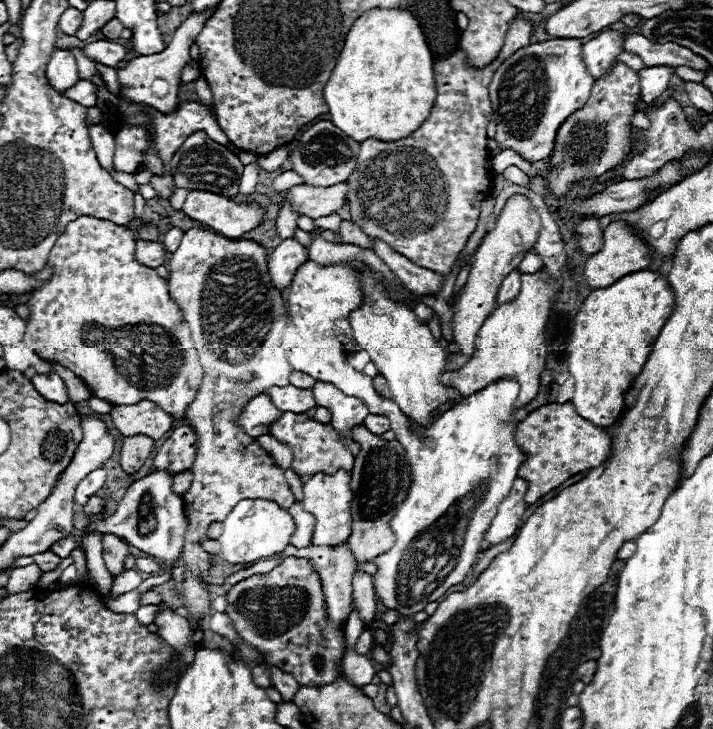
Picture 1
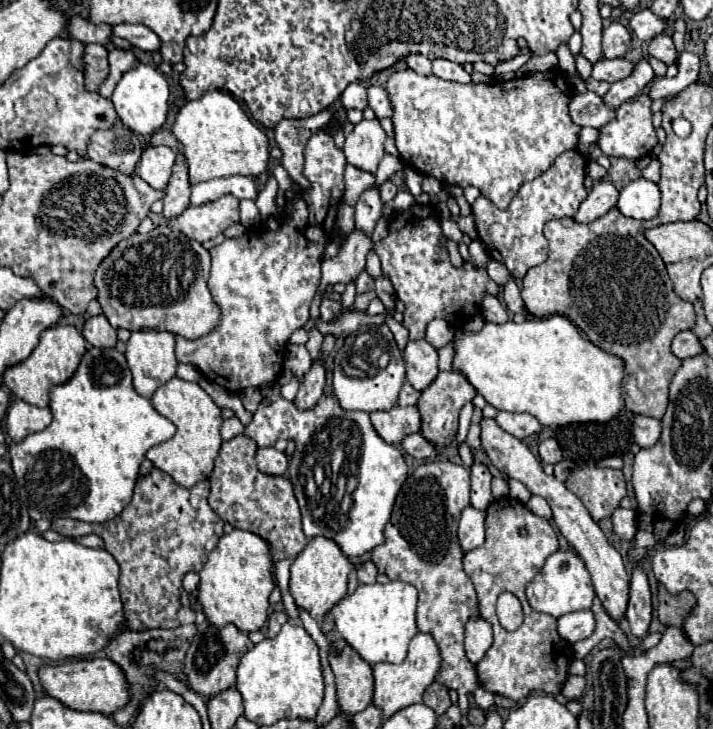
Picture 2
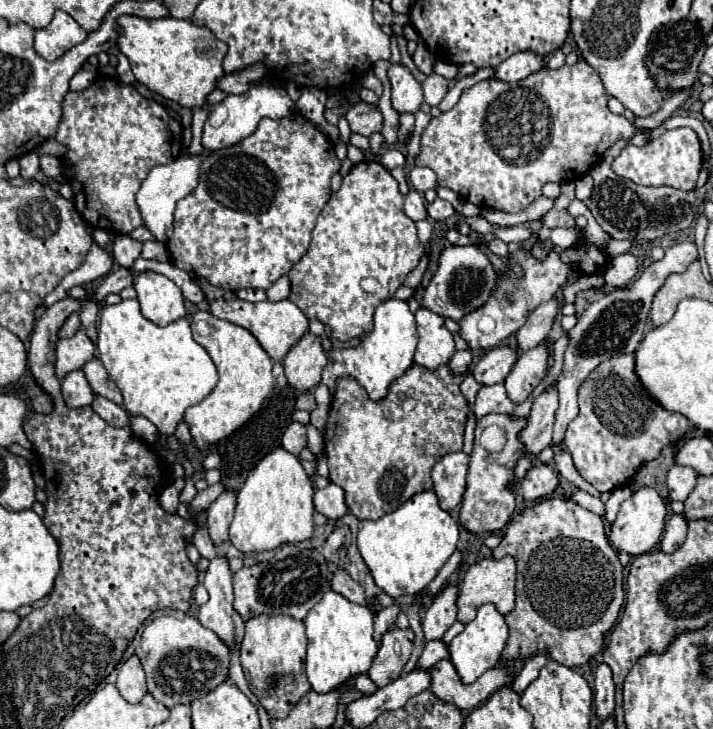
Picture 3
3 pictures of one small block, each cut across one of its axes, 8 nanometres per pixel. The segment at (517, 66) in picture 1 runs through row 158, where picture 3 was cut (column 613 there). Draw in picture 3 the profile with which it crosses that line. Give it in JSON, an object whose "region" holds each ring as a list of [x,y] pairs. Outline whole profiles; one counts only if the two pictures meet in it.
{"region":[[[646,486],[646,488],[636,490],[628,500],[622,502],[618,518],[612,524],[608,538],[616,550],[628,552],[630,556],[640,556],[644,552],[650,552],[660,542],[664,524],[666,524],[666,504],[654,488]]]}

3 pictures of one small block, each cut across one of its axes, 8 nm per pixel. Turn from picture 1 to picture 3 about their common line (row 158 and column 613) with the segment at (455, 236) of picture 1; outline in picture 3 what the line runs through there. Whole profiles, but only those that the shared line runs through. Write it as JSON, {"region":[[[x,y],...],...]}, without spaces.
{"region":[[[620,354],[604,360],[600,366],[596,366],[590,372],[590,380],[584,380],[578,390],[578,404],[580,414],[572,424],[568,426],[564,444],[574,460],[576,470],[584,480],[588,480],[592,486],[596,486],[600,492],[612,492],[620,486],[630,484],[632,476],[638,472],[638,468],[644,462],[650,462],[658,458],[660,450],[668,444],[672,444],[678,436],[684,436],[690,428],[688,418],[676,412],[668,412],[662,408],[642,386],[636,370],[634,370],[634,354]]]}

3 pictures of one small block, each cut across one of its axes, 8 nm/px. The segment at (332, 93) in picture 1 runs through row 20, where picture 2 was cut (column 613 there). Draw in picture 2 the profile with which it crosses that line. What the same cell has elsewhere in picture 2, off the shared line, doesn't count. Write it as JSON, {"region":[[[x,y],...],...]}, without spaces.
{"region":[[[552,314],[546,318],[526,320],[522,324],[512,320],[506,324],[486,322],[480,332],[456,332],[454,346],[454,370],[460,370],[486,398],[486,402],[498,410],[528,412],[536,416],[542,426],[566,426],[574,422],[608,422],[624,408],[624,360],[586,340],[566,316]]]}

